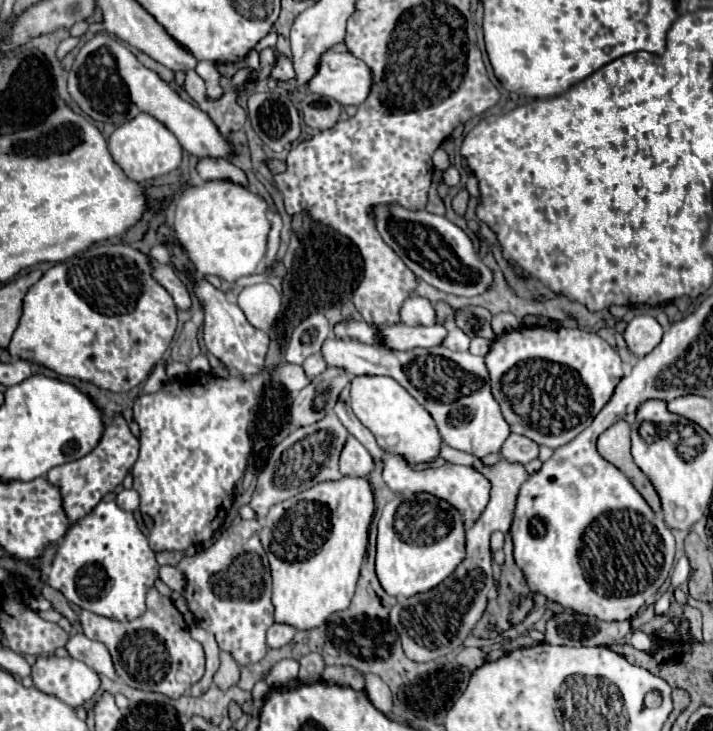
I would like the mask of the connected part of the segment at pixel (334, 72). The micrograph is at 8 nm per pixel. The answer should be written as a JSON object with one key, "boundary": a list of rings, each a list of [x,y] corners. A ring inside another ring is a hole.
{"boundary":[[[325,52],[317,76],[309,80],[309,92],[329,96],[339,104],[359,106],[371,88],[371,70],[349,52]]]}

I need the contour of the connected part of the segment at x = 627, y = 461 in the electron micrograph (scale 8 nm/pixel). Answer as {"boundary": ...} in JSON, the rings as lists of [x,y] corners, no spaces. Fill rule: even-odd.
{"boundary":[[[619,420],[617,424],[609,426],[599,436],[599,454],[607,462],[617,466],[629,478],[629,482],[637,488],[637,492],[645,498],[645,502],[653,508],[653,512],[661,514],[661,502],[659,502],[659,496],[657,496],[655,488],[651,486],[649,478],[637,468],[637,464],[631,458],[631,452],[629,452],[629,424],[625,420]]]}

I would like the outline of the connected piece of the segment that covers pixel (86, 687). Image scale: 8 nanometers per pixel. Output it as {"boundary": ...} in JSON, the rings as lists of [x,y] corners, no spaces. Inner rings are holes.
{"boundary":[[[39,656],[31,668],[33,684],[69,706],[81,706],[99,690],[99,676],[87,664],[67,656]]]}

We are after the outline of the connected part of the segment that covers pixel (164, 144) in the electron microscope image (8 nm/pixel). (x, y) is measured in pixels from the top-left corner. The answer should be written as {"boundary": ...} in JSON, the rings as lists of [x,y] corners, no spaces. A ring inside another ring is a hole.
{"boundary":[[[139,114],[137,118],[119,126],[109,136],[107,144],[109,144],[109,152],[111,152],[113,160],[121,166],[125,176],[133,182],[153,182],[169,172],[173,172],[175,168],[179,168],[181,158],[183,158],[179,140],[161,122],[157,122],[149,114]]]}

